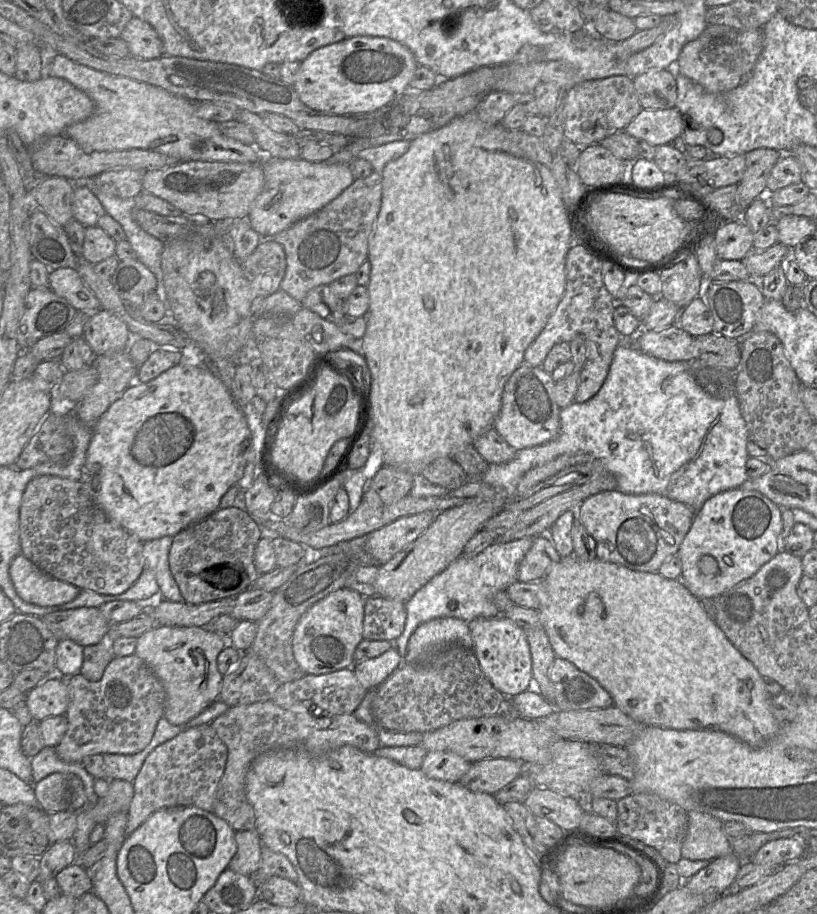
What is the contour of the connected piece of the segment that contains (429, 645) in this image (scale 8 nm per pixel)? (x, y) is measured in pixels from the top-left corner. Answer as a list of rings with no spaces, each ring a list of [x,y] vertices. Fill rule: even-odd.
[[[453,617],[429,620],[420,624],[411,634],[405,661],[408,664],[422,655],[431,655],[434,649],[444,649],[451,645],[473,650],[474,643],[468,623]]]

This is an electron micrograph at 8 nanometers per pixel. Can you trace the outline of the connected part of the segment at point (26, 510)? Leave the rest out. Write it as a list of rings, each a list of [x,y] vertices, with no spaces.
[[[38,476],[30,480],[23,493],[20,506],[20,543],[21,554],[32,561],[42,571],[50,576],[70,583],[81,590],[91,590],[102,595],[118,595],[128,590],[139,578],[144,569],[143,542],[120,525],[111,520],[107,514],[96,504],[86,484],[57,476]]]

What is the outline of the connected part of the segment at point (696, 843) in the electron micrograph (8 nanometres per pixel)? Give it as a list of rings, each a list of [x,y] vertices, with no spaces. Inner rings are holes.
[[[689,811],[686,836],[681,845],[681,857],[707,860],[733,853],[731,839],[723,830],[723,821],[700,811]]]

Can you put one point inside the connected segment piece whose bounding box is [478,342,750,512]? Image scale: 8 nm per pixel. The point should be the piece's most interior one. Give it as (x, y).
(651, 425)

